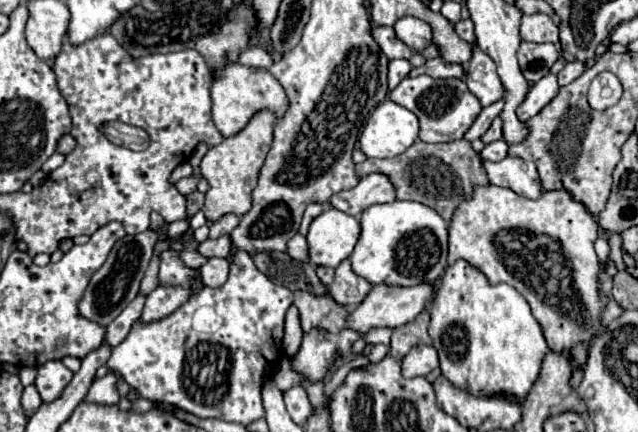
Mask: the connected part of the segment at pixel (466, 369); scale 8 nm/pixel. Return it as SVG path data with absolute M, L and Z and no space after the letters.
M457 261L445 269L435 301L429 307L429 313L429 335L433 339L433 347L437 349L441 371L453 387L463 389L475 397L505 395L515 399L519 405L525 401L527 393L531 391L531 385L539 377L539 365L543 363L543 357L549 347L545 343L541 325L529 309L529 303L515 287L507 283L489 285L483 273L467 265L467 261Z

